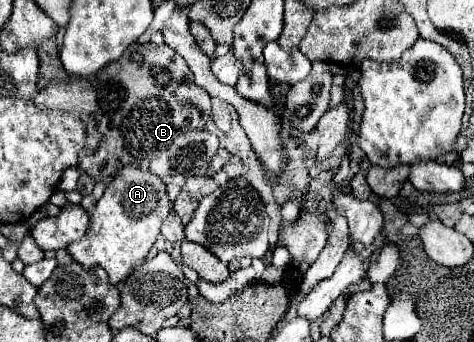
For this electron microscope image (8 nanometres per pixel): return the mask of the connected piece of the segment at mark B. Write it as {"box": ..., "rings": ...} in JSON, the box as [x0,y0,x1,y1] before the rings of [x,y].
{"box":[34,42,218,180],"rings":[[[134,42],[126,48],[120,60],[104,66],[94,76],[74,76],[66,86],[46,86],[46,90],[40,90],[34,96],[34,103],[51,109],[78,112],[80,120],[86,126],[86,144],[80,150],[78,168],[90,174],[94,180],[106,180],[112,172],[118,172],[124,166],[152,170],[164,180],[190,168],[206,168],[218,150],[218,136],[204,132],[204,126],[210,118],[210,96],[194,84],[194,78],[190,74],[192,72],[186,60],[178,56],[170,46]]]}

